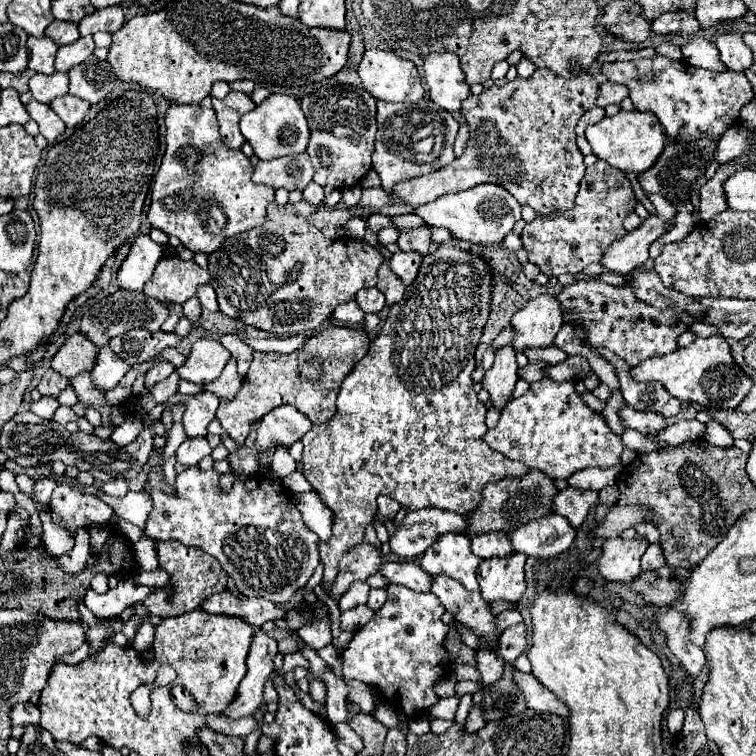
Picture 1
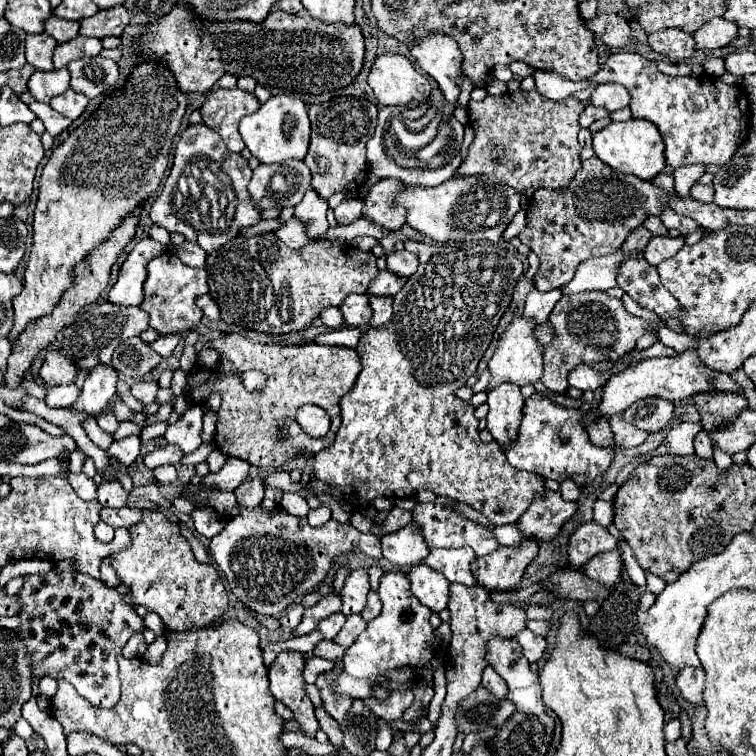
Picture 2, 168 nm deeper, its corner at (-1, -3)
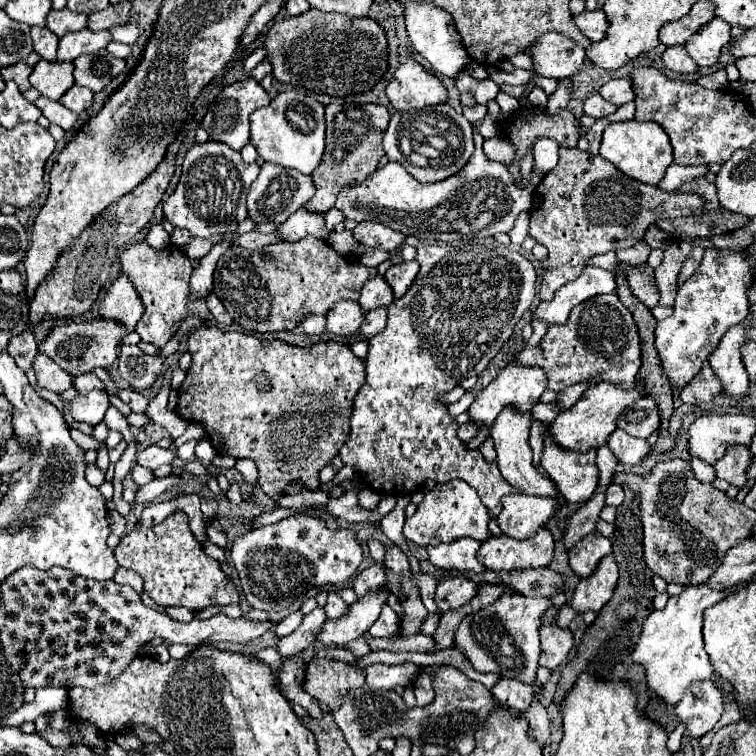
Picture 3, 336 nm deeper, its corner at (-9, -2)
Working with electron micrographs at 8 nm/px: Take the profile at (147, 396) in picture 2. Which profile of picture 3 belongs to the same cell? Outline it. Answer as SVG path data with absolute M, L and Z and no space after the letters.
M120 389L120 391L116 391L116 397L122 399L122 403L126 403L130 407L130 411L134 411L134 413L144 413L148 407L146 395L136 393L134 389Z

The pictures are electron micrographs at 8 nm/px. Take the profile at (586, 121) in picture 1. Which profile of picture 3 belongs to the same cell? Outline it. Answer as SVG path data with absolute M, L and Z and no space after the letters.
M598 91L590 93L590 95L584 99L584 113L590 115L590 117L594 117L594 119L606 117L606 115L614 113L616 109L618 109L618 107L612 105L610 101L604 101L604 97L602 97Z

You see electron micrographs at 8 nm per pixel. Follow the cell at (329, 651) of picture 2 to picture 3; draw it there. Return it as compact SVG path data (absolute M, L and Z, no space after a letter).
M358 637L356 641L352 641L352 645L348 645L346 649L348 649L348 651L352 651L356 657L364 657L364 655L368 655L368 653L370 653L370 647L368 647L366 639L362 639L362 637Z

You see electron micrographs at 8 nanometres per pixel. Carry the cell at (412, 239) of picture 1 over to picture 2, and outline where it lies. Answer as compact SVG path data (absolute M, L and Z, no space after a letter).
M408 250L392 252L392 254L386 258L386 262L388 262L388 270L392 270L392 272L404 276L404 278L410 278L410 276L416 272L416 268L418 268L418 258L416 258L416 254L412 254L412 252L408 252Z

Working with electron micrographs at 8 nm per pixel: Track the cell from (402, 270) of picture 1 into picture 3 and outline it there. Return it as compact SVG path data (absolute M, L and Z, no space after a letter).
M376 275L374 279L364 283L364 287L360 291L358 305L364 313L368 313L378 307L388 307L392 301L394 301L394 297L392 297L392 291L388 289L388 283L384 281L384 277Z

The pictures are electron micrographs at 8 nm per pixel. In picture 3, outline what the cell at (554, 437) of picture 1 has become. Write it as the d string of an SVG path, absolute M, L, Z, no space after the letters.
M548 431L540 465L568 503L586 503L598 485L596 451L572 453L560 449L548 439Z

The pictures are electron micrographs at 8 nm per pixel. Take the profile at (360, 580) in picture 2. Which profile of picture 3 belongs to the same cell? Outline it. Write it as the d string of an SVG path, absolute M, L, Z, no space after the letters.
M370 565L368 569L364 569L356 579L354 579L354 591L358 593L358 597L364 597L364 593L368 593L370 589L378 589L380 585L384 585L386 581L386 567L384 565Z

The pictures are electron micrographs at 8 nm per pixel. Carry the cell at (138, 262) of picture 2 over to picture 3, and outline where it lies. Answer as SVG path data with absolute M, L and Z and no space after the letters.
M126 277L114 279L100 303L100 317L114 319L128 331L134 331L140 313L144 313L144 307L140 307L140 297L136 297L136 289L132 289L130 281Z

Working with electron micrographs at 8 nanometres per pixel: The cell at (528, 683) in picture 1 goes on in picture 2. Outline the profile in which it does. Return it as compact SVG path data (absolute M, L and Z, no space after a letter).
M490 638L486 660L506 680L508 700L514 702L520 712L544 714L546 706L542 702L538 674L530 672L530 664L514 638Z

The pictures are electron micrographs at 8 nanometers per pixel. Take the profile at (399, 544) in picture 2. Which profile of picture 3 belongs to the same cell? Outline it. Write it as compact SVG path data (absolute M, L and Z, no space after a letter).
M370 539L370 541L368 541L368 549L370 549L370 557L372 557L374 561L378 561L378 563L382 563L382 561L384 561L386 547L384 547L380 541L376 541L376 539Z

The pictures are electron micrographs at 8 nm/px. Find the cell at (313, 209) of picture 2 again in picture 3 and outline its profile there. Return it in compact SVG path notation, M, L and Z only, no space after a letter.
M304 207L298 209L296 213L292 213L292 217L288 217L288 221L284 221L276 229L276 233L286 243L300 241L306 235L314 235L318 239L326 239L328 237L328 231L324 227L324 215L308 213Z

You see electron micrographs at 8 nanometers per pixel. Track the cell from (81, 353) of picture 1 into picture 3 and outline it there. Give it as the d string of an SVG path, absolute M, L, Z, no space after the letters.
M44 353L36 355L32 369L36 373L36 385L40 389L64 393L72 385L72 375L64 373L64 369L60 369L56 363L48 361L48 357L44 357Z

